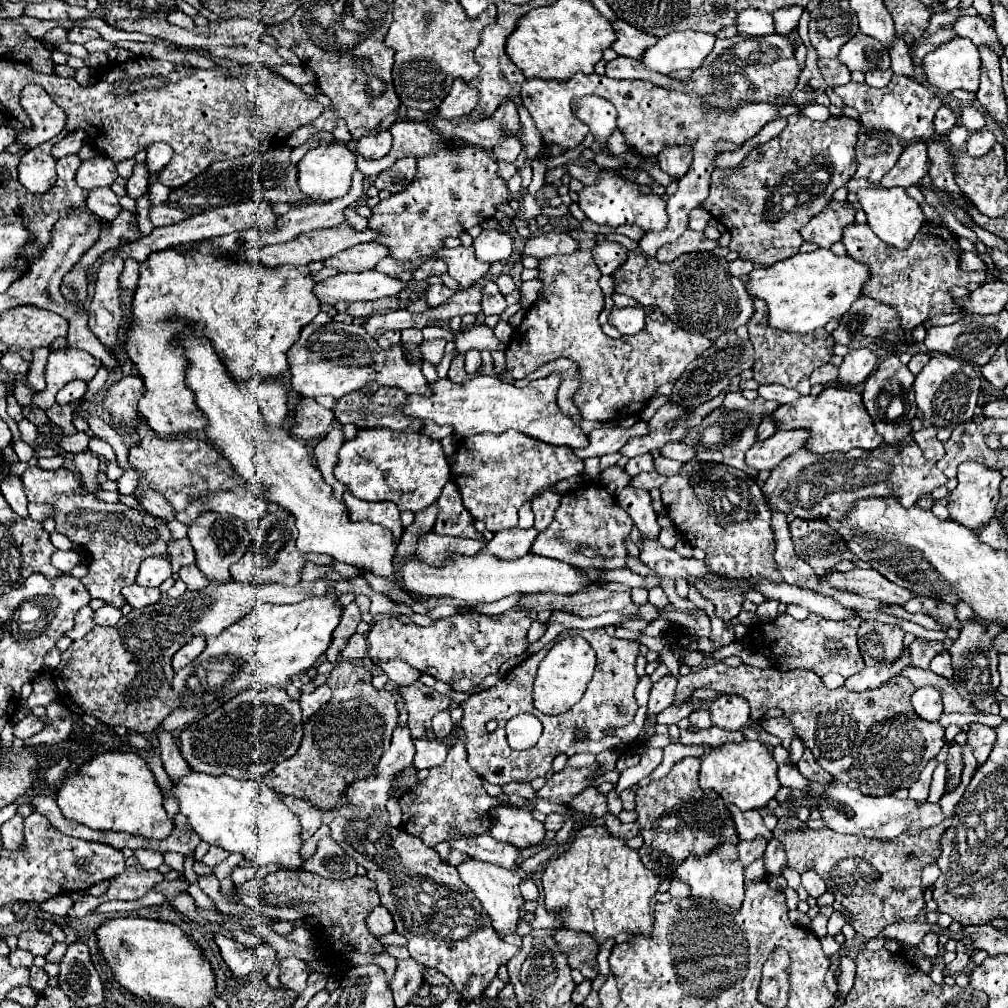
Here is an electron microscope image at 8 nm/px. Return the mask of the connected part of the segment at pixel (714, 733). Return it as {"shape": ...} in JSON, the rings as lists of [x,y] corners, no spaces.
{"shape":[[[715,726],[710,729],[704,729],[704,731],[698,731],[698,733],[690,733],[688,729],[682,729],[680,731],[680,739],[678,743],[682,745],[722,745],[722,743],[728,743],[728,741],[742,741],[744,735],[741,731],[727,731]]]}

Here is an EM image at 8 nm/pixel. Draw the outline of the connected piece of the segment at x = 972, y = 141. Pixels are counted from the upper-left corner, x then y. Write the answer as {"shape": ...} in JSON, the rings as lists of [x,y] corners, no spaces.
{"shape":[[[982,129],[982,131],[976,131],[976,133],[970,135],[970,139],[966,141],[966,151],[968,151],[968,155],[972,155],[972,157],[982,157],[982,155],[986,155],[994,145],[996,145],[994,133],[990,133],[988,129]]]}

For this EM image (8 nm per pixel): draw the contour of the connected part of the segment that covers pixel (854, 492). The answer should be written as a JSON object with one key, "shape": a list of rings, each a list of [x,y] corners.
{"shape":[[[908,435],[904,441],[882,445],[876,451],[850,449],[848,453],[818,455],[800,449],[800,453],[786,457],[776,469],[772,469],[770,479],[762,485],[762,493],[774,511],[792,513],[800,519],[818,519],[828,517],[830,509],[846,511],[856,499],[886,497],[890,493],[894,493],[904,507],[910,507],[922,495],[932,493],[932,489],[942,485],[946,485],[946,477],[936,467],[936,461],[922,457],[914,437]]]}

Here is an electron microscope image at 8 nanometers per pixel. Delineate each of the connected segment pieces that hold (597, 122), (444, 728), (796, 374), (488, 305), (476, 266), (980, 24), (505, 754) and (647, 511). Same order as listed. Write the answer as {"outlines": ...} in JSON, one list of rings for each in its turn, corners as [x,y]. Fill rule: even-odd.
{"outlines":[[[[580,97],[572,101],[574,115],[590,127],[596,141],[606,143],[610,133],[616,129],[616,109],[610,101],[600,97]]],[[[442,711],[438,713],[434,719],[432,719],[432,727],[434,727],[434,735],[438,739],[444,739],[450,735],[452,731],[452,721],[450,721],[450,713],[448,711]]],[[[760,299],[754,301],[754,315],[752,321],[748,321],[750,341],[756,349],[756,363],[754,363],[754,379],[760,385],[772,385],[780,383],[784,387],[796,387],[802,377],[810,377],[810,373],[830,361],[834,355],[834,337],[824,329],[816,329],[812,333],[800,335],[800,333],[789,333],[780,329],[772,329],[768,325],[768,307]]],[[[486,281],[484,289],[482,289],[482,313],[484,315],[500,315],[506,309],[506,299],[504,295],[498,291],[494,281]]],[[[472,245],[470,247],[456,247],[456,249],[448,249],[448,247],[440,247],[434,256],[434,259],[442,259],[448,265],[448,275],[458,279],[462,289],[472,287],[472,283],[480,277],[486,275],[490,263],[486,261],[478,261],[474,255]]],[[[962,15],[954,23],[954,29],[956,29],[958,37],[968,37],[976,45],[988,45],[994,53],[998,53],[998,57],[1004,57],[1004,49],[1000,49],[1000,41],[996,37],[996,31],[990,25],[986,25],[982,17]]],[[[604,629],[564,631],[554,641],[548,643],[544,649],[540,649],[540,653],[532,655],[530,659],[526,659],[518,667],[514,667],[510,673],[506,673],[498,685],[494,685],[482,693],[476,693],[468,701],[460,703],[460,707],[464,711],[462,729],[466,733],[464,743],[466,743],[466,751],[468,751],[468,763],[480,777],[488,779],[494,785],[506,785],[510,781],[530,783],[536,777],[544,777],[546,771],[550,769],[554,757],[560,753],[566,753],[568,757],[572,757],[576,753],[598,755],[598,753],[608,751],[608,749],[618,749],[620,739],[608,737],[604,732],[610,727],[616,729],[616,727],[628,725],[632,721],[636,709],[638,709],[636,699],[634,699],[634,689],[638,685],[638,675],[634,669],[636,657],[638,657],[638,643],[636,641],[610,637]],[[574,635],[584,637],[596,653],[594,675],[586,687],[584,697],[570,711],[566,711],[562,715],[544,715],[532,703],[532,683],[534,683],[536,669],[538,669],[536,665],[540,665],[540,661],[546,655],[546,649],[550,649],[554,645],[554,641],[560,641],[564,637],[574,637]],[[618,707],[624,707],[624,711],[618,711]],[[518,713],[532,713],[544,725],[544,733],[542,733],[538,745],[532,749],[526,749],[526,751],[512,751],[508,747],[506,733],[504,733],[506,721]],[[488,721],[496,721],[494,733],[488,731],[488,727],[486,727]],[[576,729],[584,729],[588,733],[588,739],[582,743],[576,743],[574,741]]],[[[624,487],[620,495],[616,497],[616,503],[628,511],[632,521],[638,525],[640,533],[646,537],[658,537],[660,525],[656,521],[656,513],[652,509],[652,499],[648,491],[634,489],[634,487]]]]}

